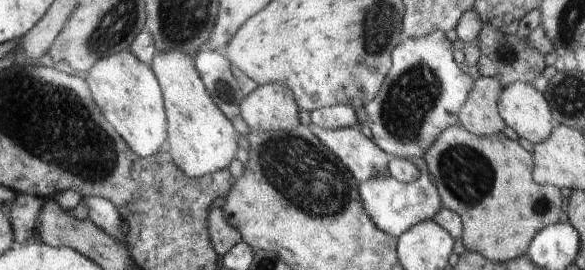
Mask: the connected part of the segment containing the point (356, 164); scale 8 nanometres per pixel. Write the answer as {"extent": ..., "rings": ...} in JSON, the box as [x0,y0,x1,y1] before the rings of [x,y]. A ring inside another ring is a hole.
{"extent":[309,123,391,182],"rings":[[[313,123],[309,125],[309,128],[344,164],[346,164],[346,168],[351,172],[351,175],[354,176],[356,181],[364,182],[375,176],[389,174],[389,161],[391,157],[387,155],[378,144],[369,140],[360,128],[332,130],[316,126]]]}

